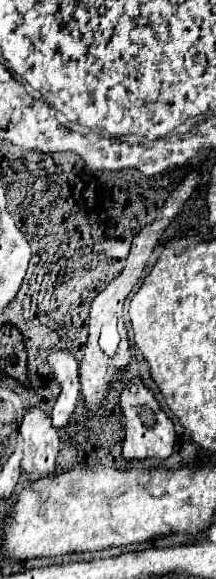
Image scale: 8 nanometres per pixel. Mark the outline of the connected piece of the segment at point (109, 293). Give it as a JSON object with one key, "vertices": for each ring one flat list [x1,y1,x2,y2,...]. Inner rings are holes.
{"vertices":[[192,171,187,175,170,195,170,199,166,201,166,205,162,207,162,211,158,213,158,217,146,225,132,241,132,249,130,255,126,259,124,271,106,285,104,291,98,293,98,297,92,301,90,307,90,335,86,341,86,349,84,349,84,357,80,361,80,383,82,383,82,391,80,391,80,401,86,405,86,409,90,411,92,405,98,405,100,401,104,401,104,397,108,395,112,381,120,379,118,375,124,375,124,371,130,365,130,347,128,347,128,337,126,337,126,327,124,327,124,319,122,319,122,311,124,311,124,303,128,299,128,295,134,291,134,287,138,285,138,279,144,273,146,261,152,253,152,249,156,247,156,243,160,241,164,229,170,225,170,221,176,217,176,213,180,211,180,207,184,205,187,199,191,196,192,192,200,181,198,171]]}

